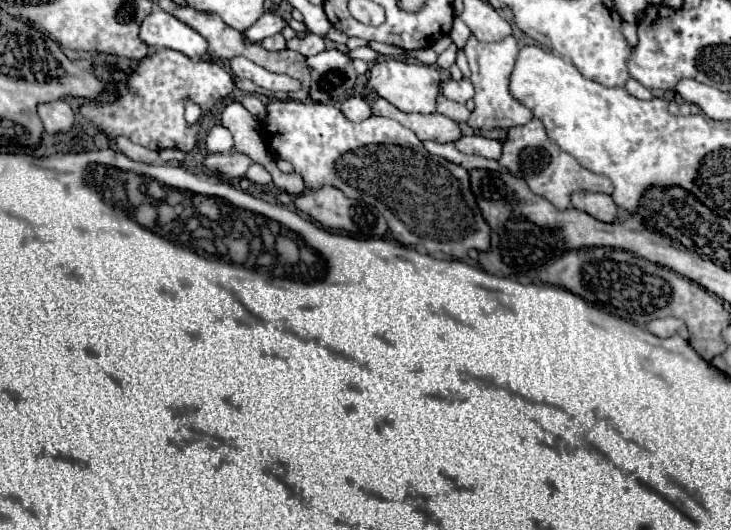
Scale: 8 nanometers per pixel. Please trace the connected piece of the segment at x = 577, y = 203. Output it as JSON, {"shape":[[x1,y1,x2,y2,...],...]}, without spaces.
{"shape":[[577,191,571,195,571,205,579,211,589,213,591,217,595,217,597,221,603,221,603,223,613,223,615,215,617,215,617,205,613,203,611,195]]}

